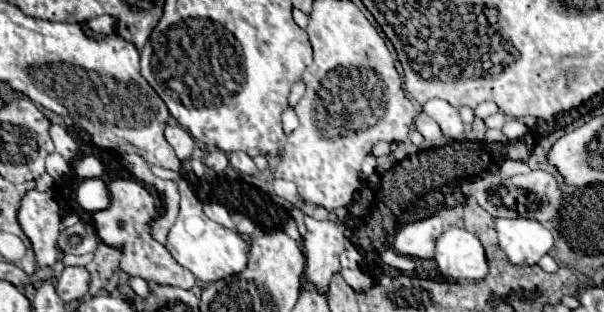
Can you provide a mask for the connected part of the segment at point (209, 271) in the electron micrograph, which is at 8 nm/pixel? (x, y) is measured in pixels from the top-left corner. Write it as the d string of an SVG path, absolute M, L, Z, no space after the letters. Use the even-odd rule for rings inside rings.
M180 181L178 185L180 185L180 195L182 195L180 199L182 207L180 207L176 223L172 225L168 233L168 241L166 241L166 247L174 255L174 259L178 259L182 267L190 269L192 275L202 283L220 281L228 275L236 275L244 271L248 263L248 247L246 247L246 241L240 237L240 233L228 231L226 227L208 219L192 187L186 181Z

